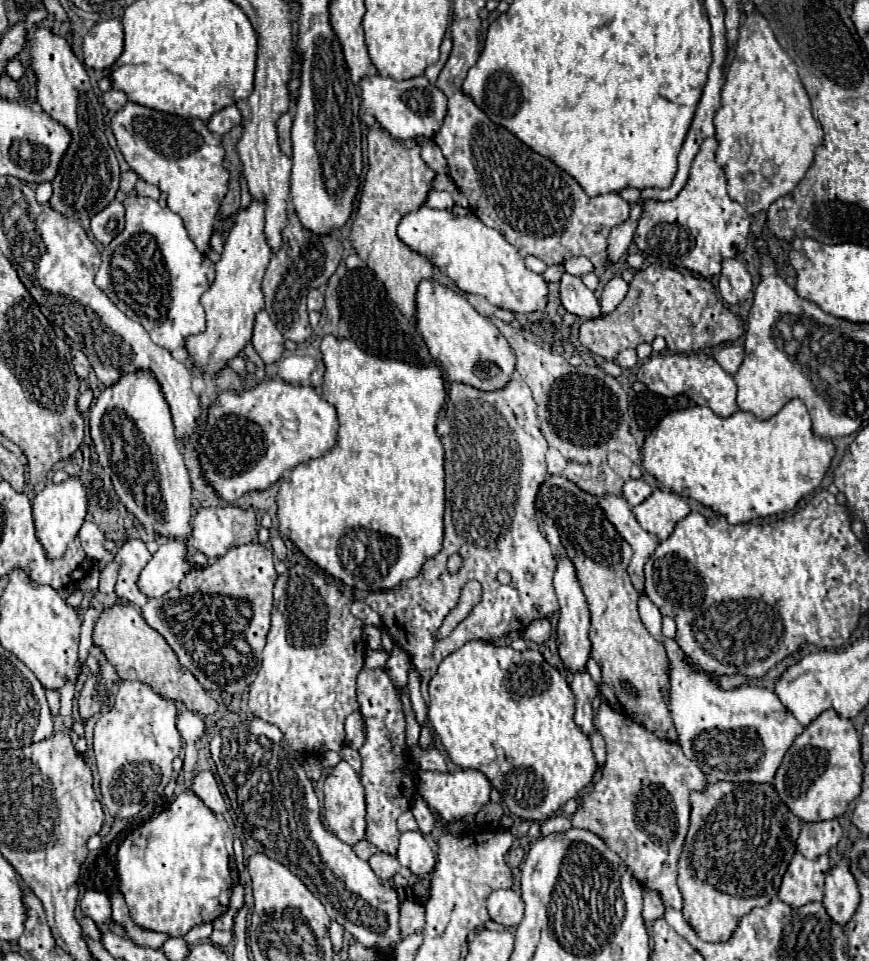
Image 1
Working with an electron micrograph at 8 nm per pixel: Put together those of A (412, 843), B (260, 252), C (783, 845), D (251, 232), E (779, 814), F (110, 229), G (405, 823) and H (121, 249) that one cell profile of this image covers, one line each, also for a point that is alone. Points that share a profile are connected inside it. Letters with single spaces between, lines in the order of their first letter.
A
B D
C E
F
G
H

